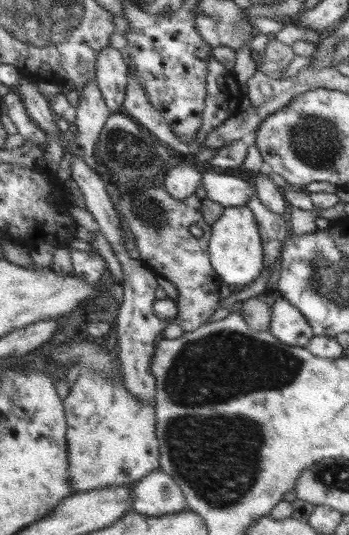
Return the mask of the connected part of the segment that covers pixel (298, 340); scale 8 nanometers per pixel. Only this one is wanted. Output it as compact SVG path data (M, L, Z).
M277 299L269 307L267 331L281 343L304 348L314 335L303 314L285 299Z

